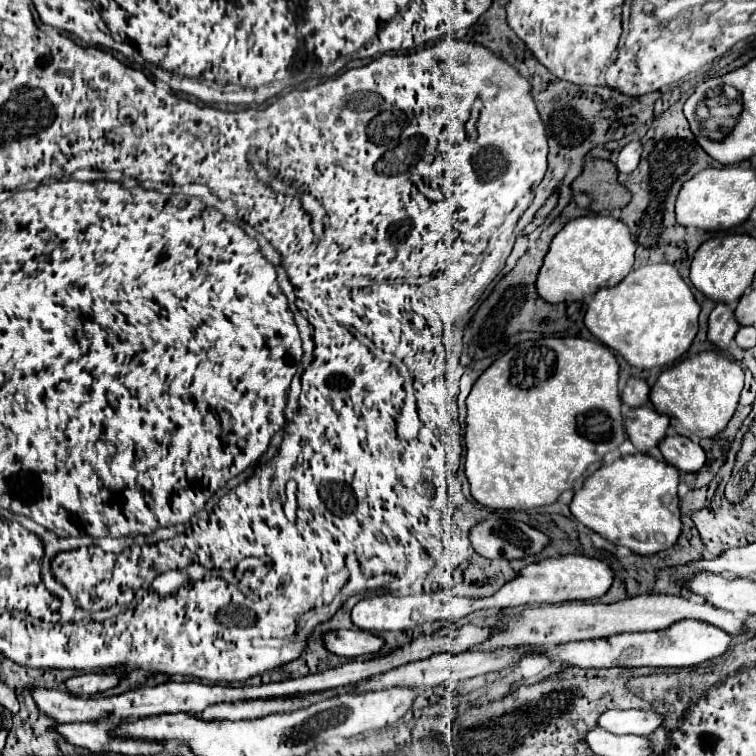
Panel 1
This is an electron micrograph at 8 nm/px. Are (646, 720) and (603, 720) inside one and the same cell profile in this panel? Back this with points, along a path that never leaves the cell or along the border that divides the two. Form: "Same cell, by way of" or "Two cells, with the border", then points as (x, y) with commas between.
Same cell, by way of (626, 720)

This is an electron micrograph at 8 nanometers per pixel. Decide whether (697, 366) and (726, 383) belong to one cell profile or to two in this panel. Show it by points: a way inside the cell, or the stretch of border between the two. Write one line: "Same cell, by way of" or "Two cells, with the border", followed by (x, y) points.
Same cell, by way of (711, 372)

